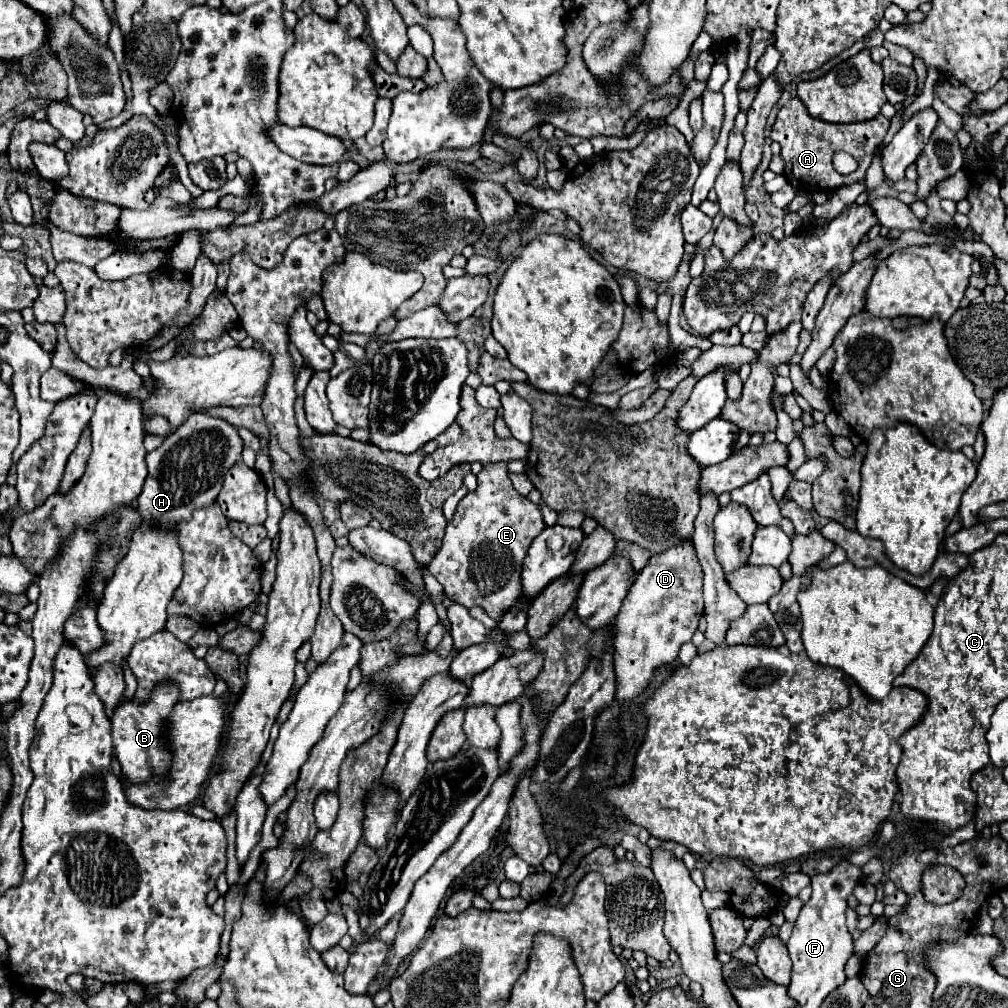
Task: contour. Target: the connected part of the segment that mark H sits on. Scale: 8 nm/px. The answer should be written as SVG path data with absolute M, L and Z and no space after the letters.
M196 414L196 418L188 418L176 434L170 434L160 448L146 454L148 464L148 478L144 482L144 488L136 500L136 508L142 516L140 526L134 530L128 554L116 564L112 578L106 584L102 604L98 608L98 624L106 634L106 646L96 650L86 658L90 666L90 674L96 672L96 668L102 662L116 662L122 664L122 658L130 654L130 648L134 642L148 638L150 634L156 634L158 630L164 630L166 626L166 606L170 604L170 598L174 596L176 588L182 582L182 548L178 546L178 522L190 520L190 514L194 510L200 510L202 506L212 506L222 490L222 478L234 462L242 456L244 442L234 426L222 418L214 418L208 414Z

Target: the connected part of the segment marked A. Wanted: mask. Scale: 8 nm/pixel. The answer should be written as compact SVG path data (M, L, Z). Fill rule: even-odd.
M794 96L794 98L790 98L790 102L786 106L780 108L778 118L772 126L770 138L782 146L782 158L786 162L784 176L796 192L804 192L804 194L834 192L840 186L848 186L848 184L856 184L856 182L864 180L866 170L872 162L872 156L874 156L876 148L880 146L880 142L884 140L888 126L890 126L890 120L884 118L882 114L878 114L872 120L856 122L856 124L828 124L828 122L812 118L808 114L806 106L802 104L802 100ZM838 150L848 152L858 162L858 168L848 176L836 172L836 168L832 164L832 156Z

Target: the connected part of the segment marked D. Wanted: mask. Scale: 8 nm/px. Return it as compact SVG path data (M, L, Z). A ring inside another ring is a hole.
M682 540L672 550L654 554L648 566L636 576L622 612L616 616L614 668L618 678L616 700L630 702L650 682L660 664L674 662L684 642L692 640L702 616L702 566L694 554L694 542Z

